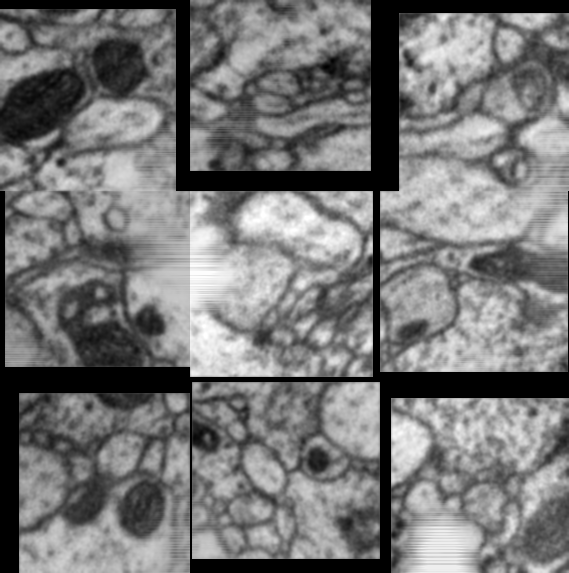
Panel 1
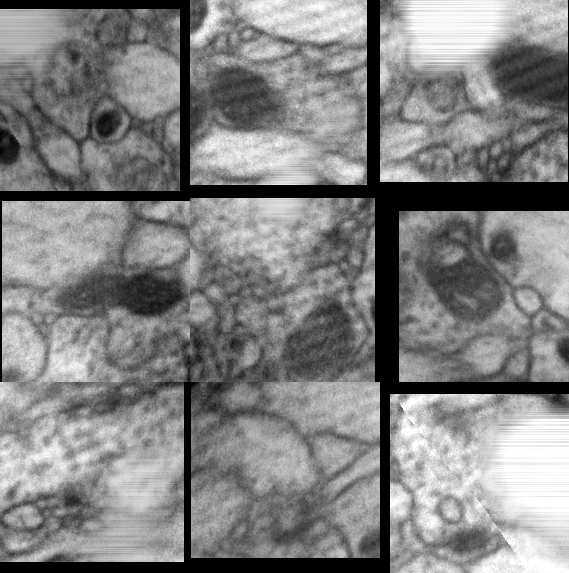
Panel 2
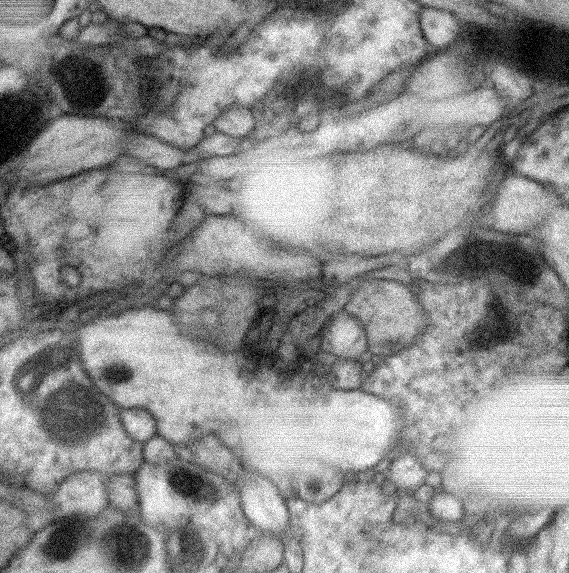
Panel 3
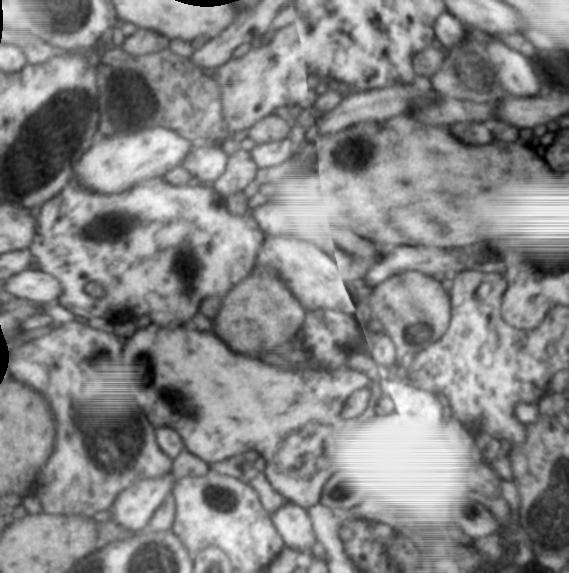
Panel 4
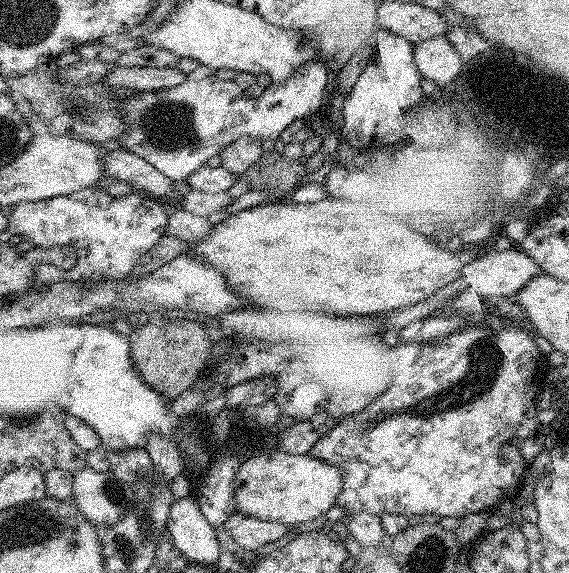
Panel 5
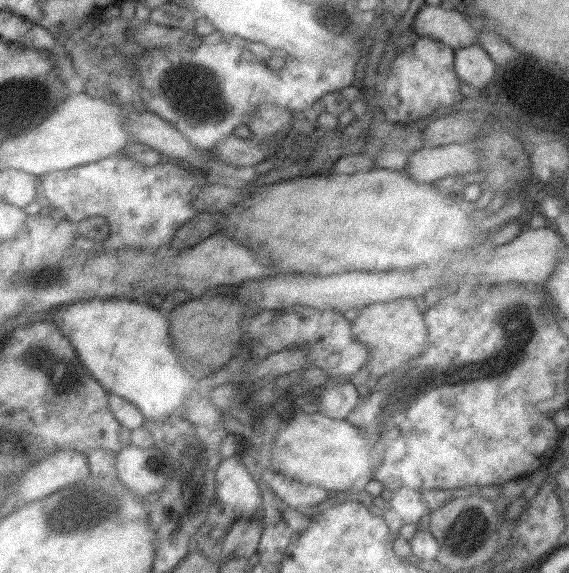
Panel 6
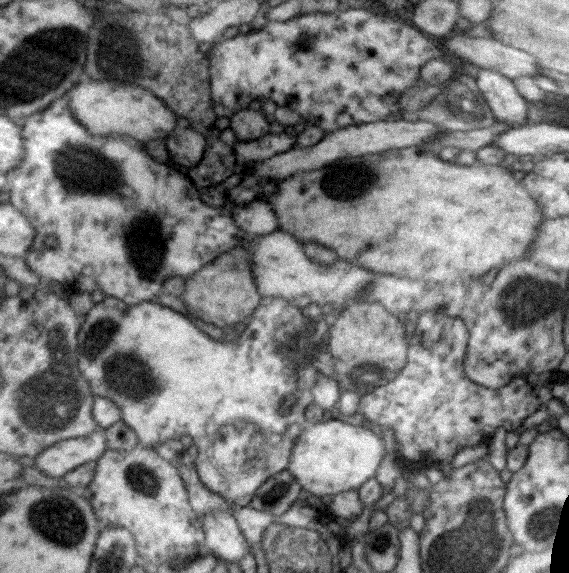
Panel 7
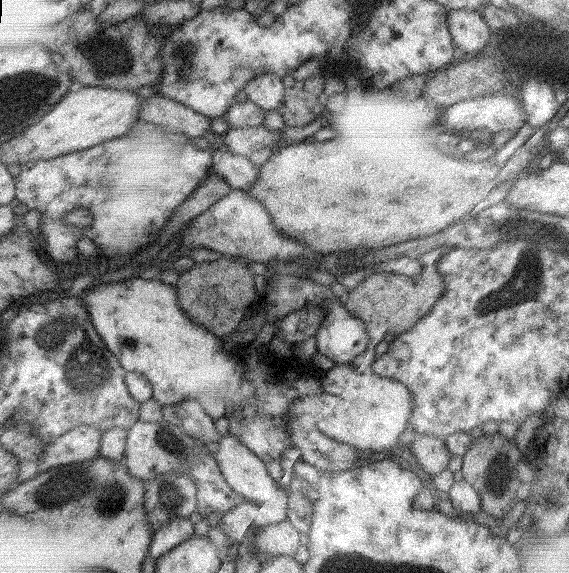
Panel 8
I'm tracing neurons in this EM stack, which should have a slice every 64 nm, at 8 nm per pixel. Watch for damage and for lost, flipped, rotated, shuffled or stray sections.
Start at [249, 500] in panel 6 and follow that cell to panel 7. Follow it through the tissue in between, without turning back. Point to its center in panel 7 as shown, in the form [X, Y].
[224, 537]

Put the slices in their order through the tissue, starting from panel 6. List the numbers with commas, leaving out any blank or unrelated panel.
6, 5, 8, 3, 1, 2, 4, 7

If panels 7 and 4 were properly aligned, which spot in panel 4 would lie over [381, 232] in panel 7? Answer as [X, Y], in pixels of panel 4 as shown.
[393, 211]

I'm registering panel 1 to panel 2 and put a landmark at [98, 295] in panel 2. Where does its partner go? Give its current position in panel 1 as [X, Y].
[511, 268]

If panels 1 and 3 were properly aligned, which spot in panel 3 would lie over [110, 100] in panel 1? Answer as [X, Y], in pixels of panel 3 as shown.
[76, 119]

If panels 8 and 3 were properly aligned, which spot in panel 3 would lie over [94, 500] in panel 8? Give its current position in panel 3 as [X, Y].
[113, 548]

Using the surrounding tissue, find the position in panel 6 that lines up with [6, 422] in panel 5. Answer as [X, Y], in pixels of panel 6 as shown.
[50, 406]

